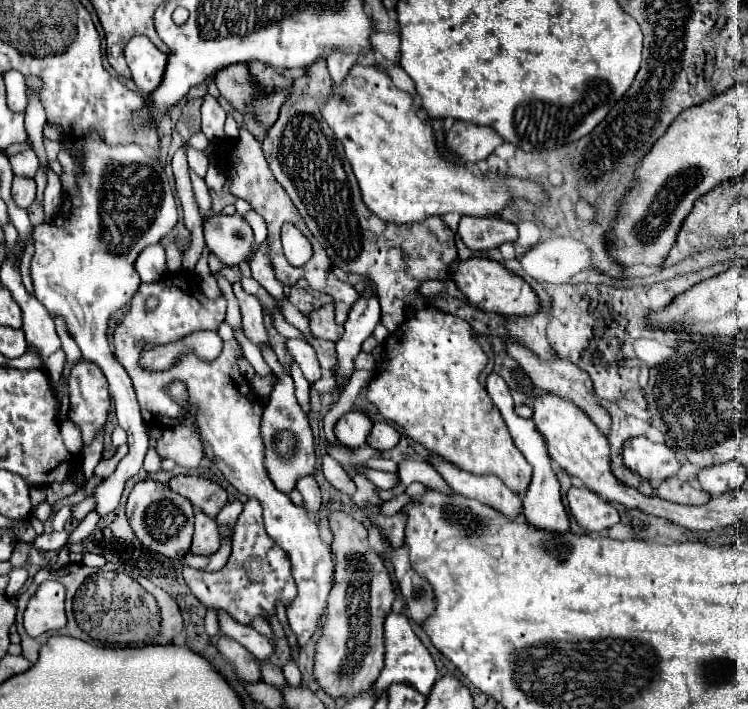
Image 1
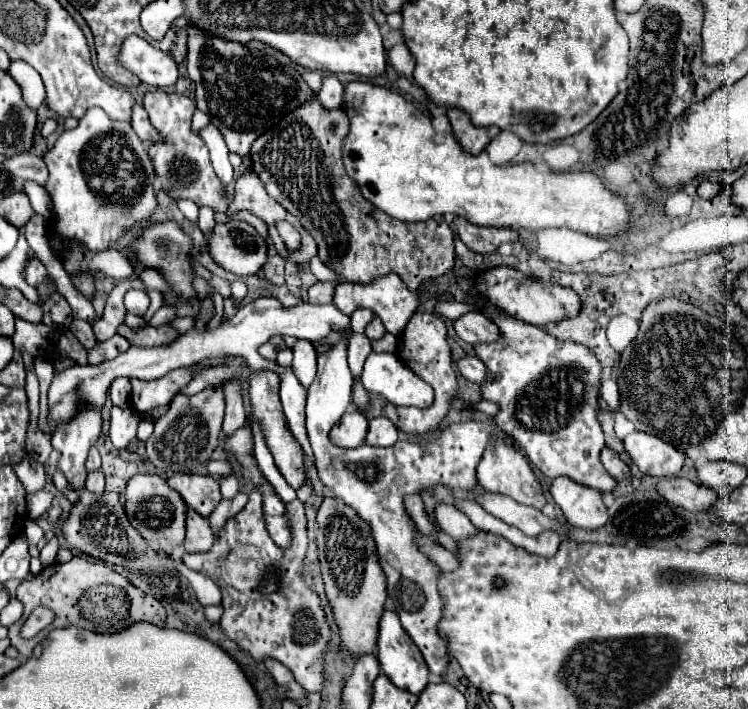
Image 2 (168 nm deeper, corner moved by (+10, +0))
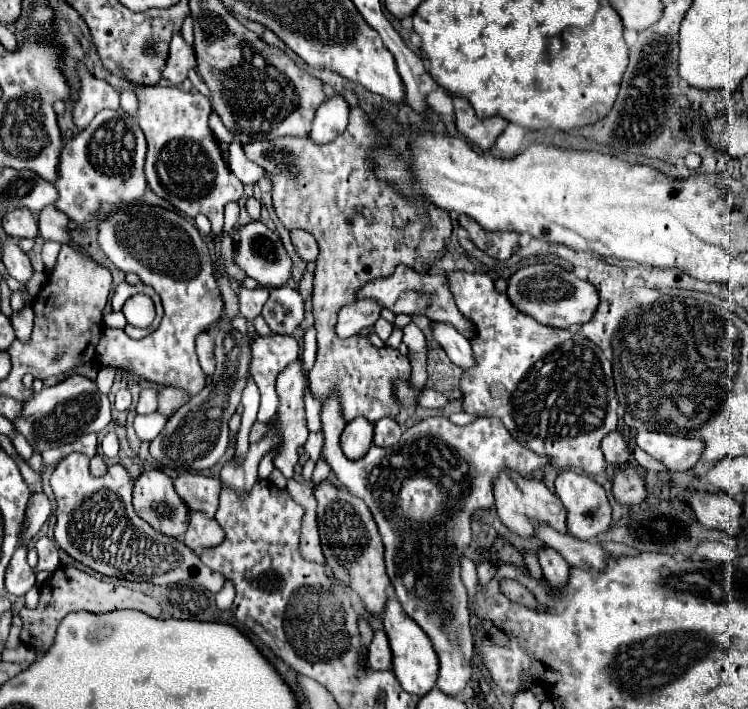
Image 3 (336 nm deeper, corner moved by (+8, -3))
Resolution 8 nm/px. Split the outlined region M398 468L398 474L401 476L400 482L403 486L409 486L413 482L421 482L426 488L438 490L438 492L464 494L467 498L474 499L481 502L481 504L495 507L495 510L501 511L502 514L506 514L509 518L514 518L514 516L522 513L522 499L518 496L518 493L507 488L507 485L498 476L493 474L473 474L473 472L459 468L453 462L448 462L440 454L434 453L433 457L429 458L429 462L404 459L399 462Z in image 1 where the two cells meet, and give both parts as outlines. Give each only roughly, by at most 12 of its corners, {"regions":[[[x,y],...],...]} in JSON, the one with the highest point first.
{"regions":[[[434,453],[429,462],[454,493],[522,513],[518,493],[493,474],[473,474]],[[401,460],[403,486],[421,482],[426,488],[452,493],[427,461]]]}

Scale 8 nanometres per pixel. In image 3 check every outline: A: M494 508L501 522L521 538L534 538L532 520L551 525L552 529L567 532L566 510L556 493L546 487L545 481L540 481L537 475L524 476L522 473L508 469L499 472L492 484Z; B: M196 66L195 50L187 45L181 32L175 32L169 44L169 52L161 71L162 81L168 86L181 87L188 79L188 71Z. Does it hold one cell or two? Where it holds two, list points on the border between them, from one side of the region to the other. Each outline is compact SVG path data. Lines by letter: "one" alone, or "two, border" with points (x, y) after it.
A: one
B: one

